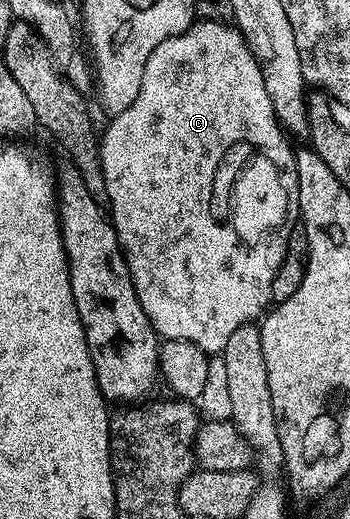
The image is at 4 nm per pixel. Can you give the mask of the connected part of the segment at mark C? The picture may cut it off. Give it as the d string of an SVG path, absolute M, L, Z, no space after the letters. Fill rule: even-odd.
M218 18L199 19L179 36L160 42L160 46L152 50L148 66L144 66L144 82L140 82L140 94L136 94L136 102L132 102L128 110L113 117L106 129L101 129L98 146L104 170L101 187L110 199L108 212L126 256L126 265L140 298L140 306L144 306L144 314L148 314L159 337L195 343L207 354L222 353L235 330L240 330L240 326L245 324L255 323L271 307L272 278L276 278L276 270L280 270L280 262L286 253L292 230L299 223L302 210L296 152L293 147L290 149L291 141L272 110L272 98L268 98L264 74L237 27L230 22L221 24L220 21Z

